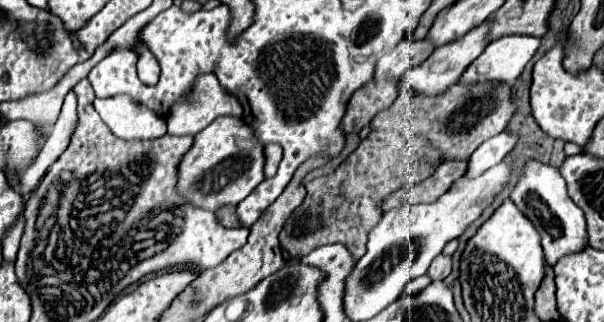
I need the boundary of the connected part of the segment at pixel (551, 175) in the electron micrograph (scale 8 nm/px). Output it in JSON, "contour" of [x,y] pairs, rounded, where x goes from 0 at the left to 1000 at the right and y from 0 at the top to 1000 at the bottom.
{"contour":[[[876,500],[866,550],[846,593],[846,624],[866,655],[866,668],[879,680],[886,711],[896,724],[896,761],[906,823],[916,829],[932,792],[945,792],[972,767],[972,693],[965,655],[939,606],[935,556],[919,519],[899,512],[892,500]]]}

